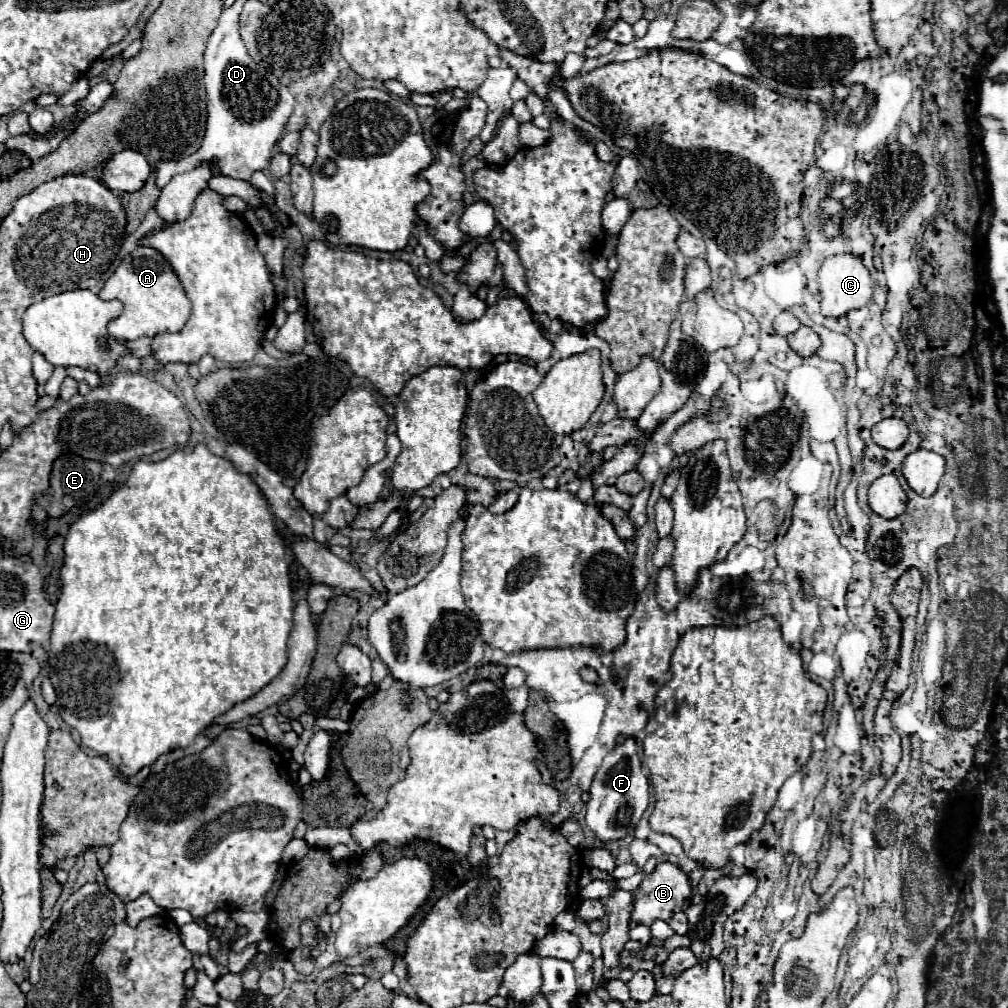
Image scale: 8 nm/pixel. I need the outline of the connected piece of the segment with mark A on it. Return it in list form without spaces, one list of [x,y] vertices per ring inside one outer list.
[[[137,246],[99,292],[103,300],[121,300],[125,312],[109,324],[109,334],[117,340],[135,340],[141,336],[157,336],[163,332],[181,332],[191,314],[191,302],[169,262],[151,246]]]

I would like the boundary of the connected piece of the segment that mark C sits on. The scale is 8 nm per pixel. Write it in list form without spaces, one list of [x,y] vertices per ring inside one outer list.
[[[855,254],[829,256],[819,270],[819,292],[821,292],[821,314],[823,316],[845,316],[853,308],[861,308],[871,300],[873,280],[861,258]]]

